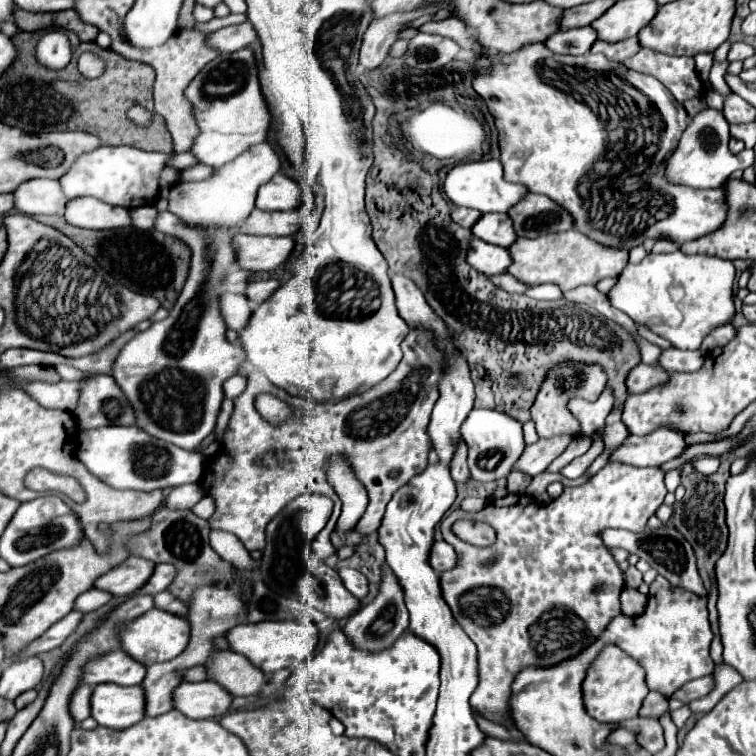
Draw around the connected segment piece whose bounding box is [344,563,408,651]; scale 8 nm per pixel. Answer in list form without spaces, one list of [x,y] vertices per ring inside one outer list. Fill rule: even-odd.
[[[386,563],[380,569],[382,569],[382,579],[378,585],[376,599],[358,609],[358,613],[354,613],[344,625],[344,631],[354,641],[354,645],[366,647],[368,651],[380,651],[390,647],[398,639],[398,635],[402,635],[408,629],[408,609],[404,603],[404,589],[398,585],[396,575]]]

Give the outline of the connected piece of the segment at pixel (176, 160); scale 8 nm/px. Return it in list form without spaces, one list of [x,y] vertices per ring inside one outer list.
[[[185,152],[180,154],[174,153],[170,160],[167,162],[167,165],[171,167],[178,167],[178,173],[180,173],[182,169],[188,169],[188,167],[192,167],[192,165],[202,164],[198,163],[194,155],[192,155],[190,152]]]

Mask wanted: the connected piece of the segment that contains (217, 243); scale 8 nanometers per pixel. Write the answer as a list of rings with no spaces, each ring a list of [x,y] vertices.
[[[168,211],[158,213],[154,229],[186,241],[192,249],[188,281],[170,315],[150,329],[136,333],[112,363],[112,377],[130,401],[136,425],[148,435],[174,443],[182,449],[196,449],[214,431],[224,401],[224,381],[240,371],[244,349],[226,341],[226,325],[220,317],[218,295],[224,271],[234,263],[232,237],[228,231],[194,231],[182,227]]]

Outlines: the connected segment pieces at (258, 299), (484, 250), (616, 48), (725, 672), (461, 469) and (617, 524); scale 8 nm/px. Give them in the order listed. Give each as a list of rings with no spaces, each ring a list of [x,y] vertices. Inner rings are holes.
[[[258,279],[258,281],[248,281],[246,283],[246,289],[244,289],[244,295],[254,303],[254,305],[260,305],[262,301],[266,301],[270,297],[272,291],[276,291],[280,287],[280,283],[276,279]]]
[[[470,239],[466,263],[484,275],[496,275],[506,271],[510,265],[510,255],[504,247],[490,245],[480,239]]]
[[[630,37],[630,39],[624,39],[624,41],[618,41],[618,43],[606,43],[606,41],[596,41],[590,49],[590,53],[602,53],[606,55],[608,59],[612,61],[624,61],[632,55],[636,55],[640,51],[640,43],[636,37]]]
[[[718,663],[718,665],[714,667],[714,671],[712,671],[712,677],[714,677],[714,689],[712,689],[704,699],[696,699],[696,701],[692,701],[692,703],[688,705],[692,713],[708,713],[708,711],[712,711],[712,707],[714,707],[730,689],[734,689],[736,685],[742,683],[742,675],[740,675],[734,667],[730,667],[730,665],[726,665],[726,663]]]
[[[460,439],[456,443],[456,451],[454,451],[454,457],[450,461],[450,471],[452,471],[452,479],[456,483],[460,481],[468,481],[468,465],[466,465],[466,453],[468,453],[468,447],[464,443],[464,439]]]
[[[610,461],[606,463],[588,483],[580,485],[580,487],[564,487],[564,493],[550,501],[548,505],[538,505],[534,501],[534,497],[530,495],[522,495],[522,493],[510,493],[506,497],[500,497],[500,499],[494,499],[490,501],[482,511],[478,513],[468,513],[468,511],[462,511],[462,509],[454,509],[448,517],[442,519],[440,523],[440,531],[442,531],[442,537],[444,541],[448,541],[458,559],[456,559],[456,567],[440,573],[440,589],[442,589],[442,597],[444,601],[448,603],[448,607],[452,609],[452,615],[454,619],[462,625],[462,629],[466,631],[466,635],[476,643],[478,647],[478,687],[474,689],[472,697],[470,697],[470,705],[478,711],[484,711],[486,719],[490,721],[496,721],[496,723],[508,723],[506,721],[506,713],[508,713],[508,697],[510,697],[510,683],[514,681],[514,675],[522,669],[522,667],[528,667],[528,665],[534,665],[534,667],[550,667],[554,663],[560,663],[568,657],[574,657],[576,653],[580,653],[584,647],[588,647],[600,633],[602,629],[606,629],[606,623],[610,623],[610,619],[614,615],[620,615],[620,593],[622,593],[622,587],[624,587],[624,573],[620,571],[618,563],[614,561],[610,549],[602,543],[602,537],[600,533],[604,529],[630,529],[630,531],[644,531],[646,529],[646,521],[650,515],[656,513],[656,509],[662,505],[664,497],[666,497],[668,489],[664,485],[664,471],[660,467],[634,467],[634,465],[628,465],[628,463],[618,463],[618,461]],[[456,519],[482,519],[486,521],[488,525],[492,525],[496,529],[496,543],[492,547],[486,547],[486,549],[478,549],[474,545],[466,545],[464,541],[460,541],[458,537],[454,537],[450,533],[450,527]]]

